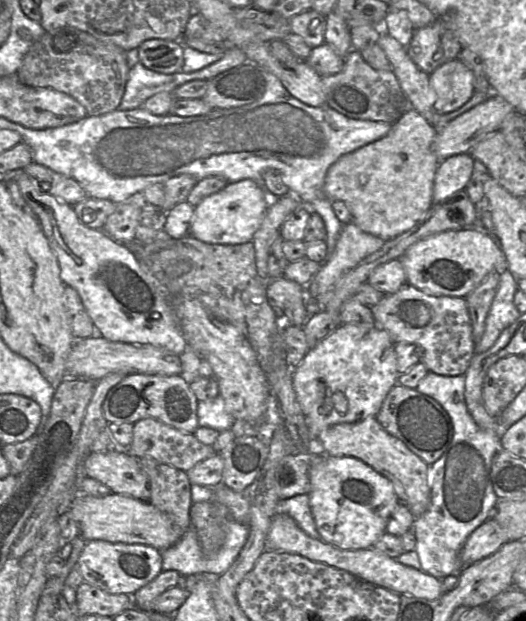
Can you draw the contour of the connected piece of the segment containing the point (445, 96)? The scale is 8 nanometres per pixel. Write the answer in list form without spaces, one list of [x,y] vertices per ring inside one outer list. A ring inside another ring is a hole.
[[[459,59],[448,61],[429,75],[435,92],[435,111],[447,114],[466,104],[475,92],[474,74]]]

